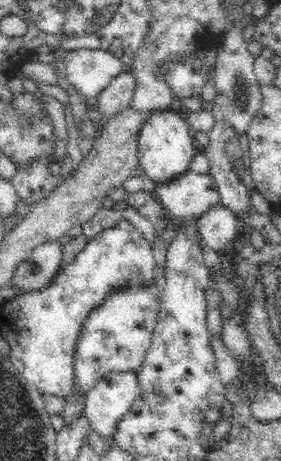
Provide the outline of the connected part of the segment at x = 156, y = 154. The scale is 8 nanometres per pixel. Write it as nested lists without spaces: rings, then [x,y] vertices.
[[[168,108],[156,109],[152,118],[140,130],[138,150],[141,174],[153,186],[170,184],[176,178],[184,176],[189,171],[190,162],[200,152],[199,147],[194,145],[194,138],[190,136],[190,125],[184,113]]]

